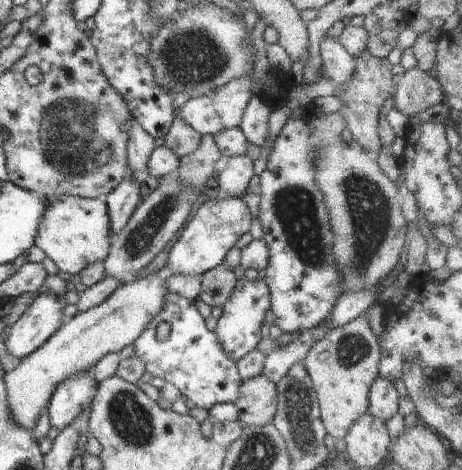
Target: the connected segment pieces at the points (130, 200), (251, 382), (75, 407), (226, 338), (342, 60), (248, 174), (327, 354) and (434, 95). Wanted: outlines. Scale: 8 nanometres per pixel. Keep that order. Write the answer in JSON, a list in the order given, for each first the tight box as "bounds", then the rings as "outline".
[{"bounds":[102,175,141,236],"outline":[[[126,175],[114,192],[102,198],[110,217],[110,236],[116,236],[132,218],[135,208],[141,203],[141,185],[140,179],[134,180]]]},{"bounds":[235,374,277,426],"outline":[[[264,374],[248,378],[240,385],[235,405],[238,419],[248,426],[266,426],[273,422],[276,412],[277,388]]]},{"bounds":[48,370,98,432],"outline":[[[92,370],[84,374],[70,376],[56,386],[48,405],[50,427],[60,432],[77,416],[91,407],[98,382],[94,380]]]},{"bounds":[215,276,272,361],"outline":[[[246,276],[238,278],[234,290],[228,300],[221,306],[222,316],[217,319],[215,333],[220,346],[230,354],[234,361],[256,349],[266,332],[264,324],[266,313],[272,310],[271,296],[265,279],[248,280]]]},{"bounds":[320,38,356,86],"outline":[[[324,38],[320,44],[320,56],[326,78],[336,81],[342,86],[354,78],[356,62],[354,62],[354,57],[344,50],[339,40]]]},{"bounds":[215,155,254,198],"outline":[[[249,155],[231,156],[225,170],[215,175],[222,190],[232,198],[241,198],[246,193],[250,178],[254,176],[254,161]]]},{"bounds":[303,315,381,439],"outline":[[[362,315],[329,330],[306,354],[303,364],[318,398],[322,422],[326,432],[335,439],[344,438],[350,426],[369,410],[369,392],[379,376],[381,352],[378,337],[366,315]]]},{"bounds":[392,67,446,116],"outline":[[[414,67],[397,77],[392,93],[396,110],[404,116],[416,116],[438,102],[446,102],[446,93],[432,72]]]}]

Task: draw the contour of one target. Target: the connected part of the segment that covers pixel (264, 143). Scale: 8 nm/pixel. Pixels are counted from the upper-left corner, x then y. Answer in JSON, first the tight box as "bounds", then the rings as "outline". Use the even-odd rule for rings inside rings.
{"bounds":[239,96,276,149],"outline":[[[253,96],[246,105],[243,120],[239,126],[246,140],[261,149],[270,146],[276,140],[271,138],[269,131],[268,120],[271,112],[270,105],[265,99]]]}

